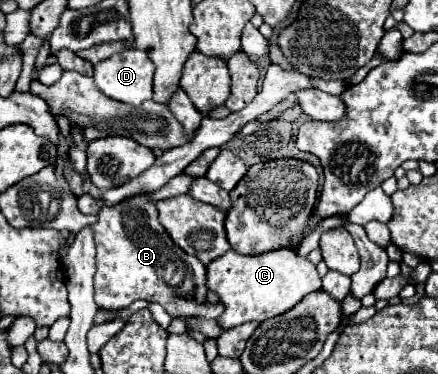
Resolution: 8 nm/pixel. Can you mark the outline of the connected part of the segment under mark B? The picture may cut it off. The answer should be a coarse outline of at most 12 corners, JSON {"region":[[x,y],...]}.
{"region":[[151,193],[103,205],[95,303],[215,319],[205,265],[171,241]]}

